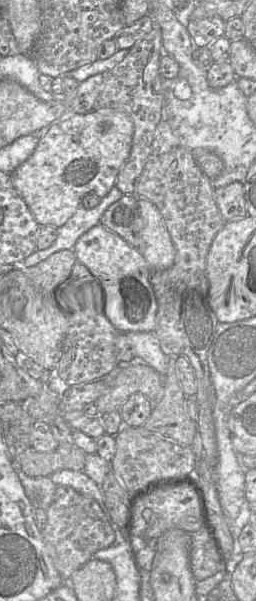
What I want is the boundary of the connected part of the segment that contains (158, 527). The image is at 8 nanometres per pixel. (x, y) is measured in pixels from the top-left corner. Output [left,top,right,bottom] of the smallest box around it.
[128,480,206,570]

